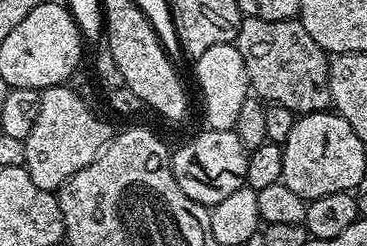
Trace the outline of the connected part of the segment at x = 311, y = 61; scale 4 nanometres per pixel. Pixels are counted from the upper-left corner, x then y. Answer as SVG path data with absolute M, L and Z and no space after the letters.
M243 17L236 45L244 56L250 89L263 103L283 106L295 116L321 114L331 109L328 68L330 58L325 50L308 36L301 20L260 20Z

